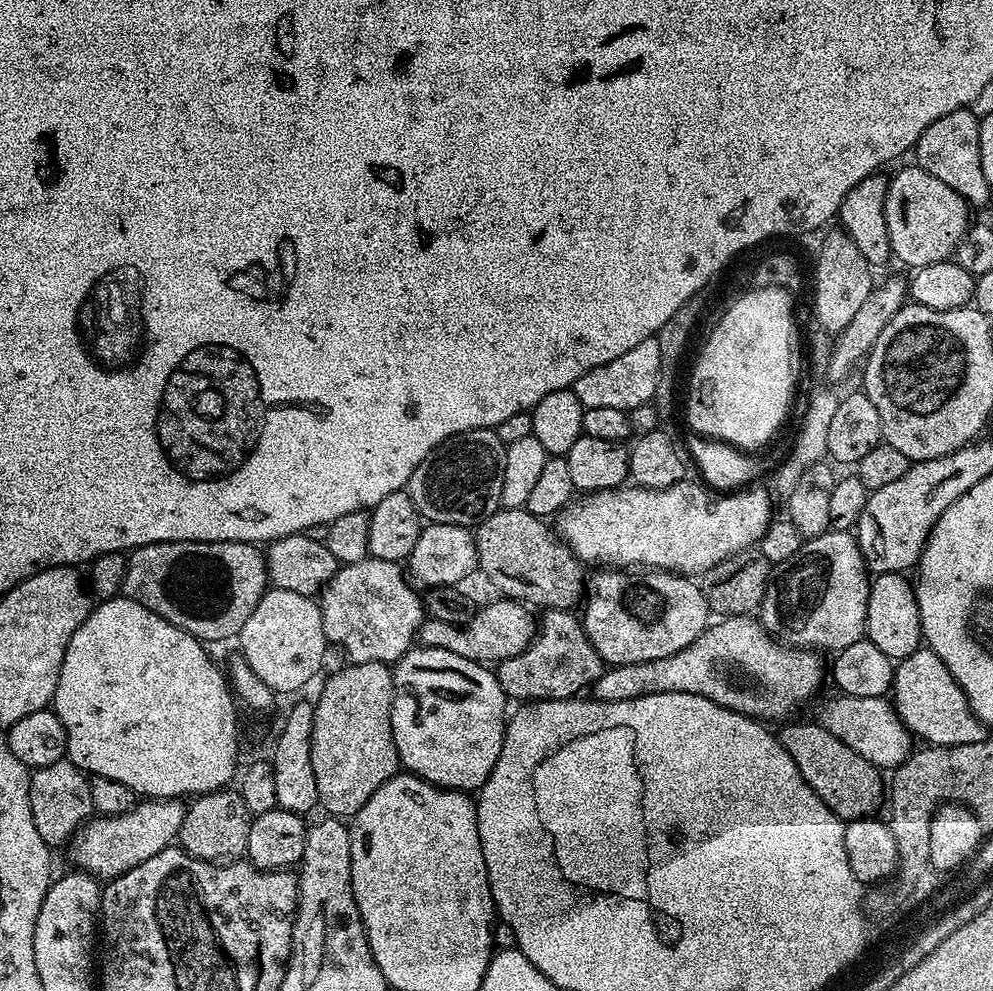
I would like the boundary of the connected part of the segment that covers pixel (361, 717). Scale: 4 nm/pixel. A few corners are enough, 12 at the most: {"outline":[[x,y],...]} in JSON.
{"outline":[[348,662],[315,697],[318,804],[351,818],[402,768],[391,667]]}

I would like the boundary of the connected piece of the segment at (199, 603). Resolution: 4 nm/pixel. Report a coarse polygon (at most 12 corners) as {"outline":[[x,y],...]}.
{"outline":[[241,540],[129,553],[121,591],[201,642],[235,639],[268,588]]}

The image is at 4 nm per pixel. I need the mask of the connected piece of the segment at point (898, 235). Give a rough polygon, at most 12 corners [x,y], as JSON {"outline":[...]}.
{"outline":[[919,166],[889,179],[893,257],[949,259],[970,205]]}

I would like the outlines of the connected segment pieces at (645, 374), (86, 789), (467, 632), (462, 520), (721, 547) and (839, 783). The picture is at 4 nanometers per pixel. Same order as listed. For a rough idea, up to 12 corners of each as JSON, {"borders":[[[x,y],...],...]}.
{"borders":[[[655,338],[594,366],[574,391],[585,408],[631,412],[660,382]],[[67,758],[31,773],[30,814],[67,845],[93,812],[89,777]],[[495,599],[464,624],[425,619],[426,648],[499,662],[536,637],[519,600]],[[495,428],[444,440],[406,491],[425,521],[475,526],[500,511]],[[689,478],[558,513],[585,565],[703,574],[763,538],[767,487]],[[819,722],[779,729],[786,754],[845,822],[871,817],[886,780]]]}

